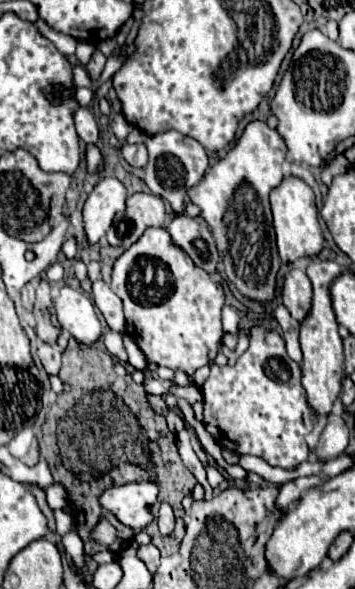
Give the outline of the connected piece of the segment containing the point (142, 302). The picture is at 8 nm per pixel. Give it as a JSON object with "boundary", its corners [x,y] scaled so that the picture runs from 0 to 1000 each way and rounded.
{"boundary":[[[414,387],[397,407],[335,435],[318,452],[313,492],[352,516],[352,564],[397,591],[414,618],[544,635],[611,604],[628,574],[628,486],[532,441],[532,431],[487,414],[465,387]]]}

